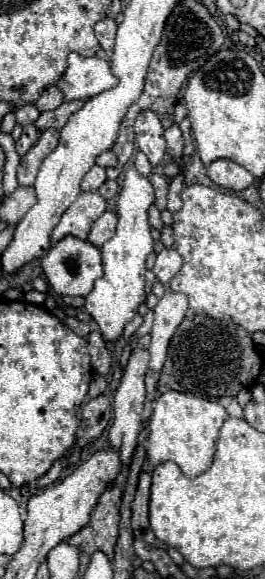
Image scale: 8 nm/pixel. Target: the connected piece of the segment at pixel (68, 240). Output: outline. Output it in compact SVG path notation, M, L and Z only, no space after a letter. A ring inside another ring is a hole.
M66 236L50 248L50 252L42 258L42 268L52 290L60 296L88 296L92 292L94 282L104 274L100 250L88 240L78 240L72 236Z

